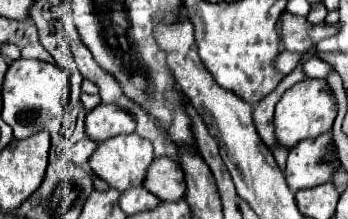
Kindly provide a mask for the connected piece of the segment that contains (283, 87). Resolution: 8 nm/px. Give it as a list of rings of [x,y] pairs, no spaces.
[[[308,56],[302,58],[302,62],[298,64],[298,68],[294,72],[290,72],[266,98],[262,98],[256,106],[254,106],[254,126],[260,134],[260,138],[264,140],[264,144],[268,148],[276,148],[278,146],[278,140],[276,140],[276,134],[274,134],[274,106],[276,102],[280,100],[280,96],[292,88],[292,84],[296,84],[298,80],[304,78],[302,74],[302,64],[308,60]]]

